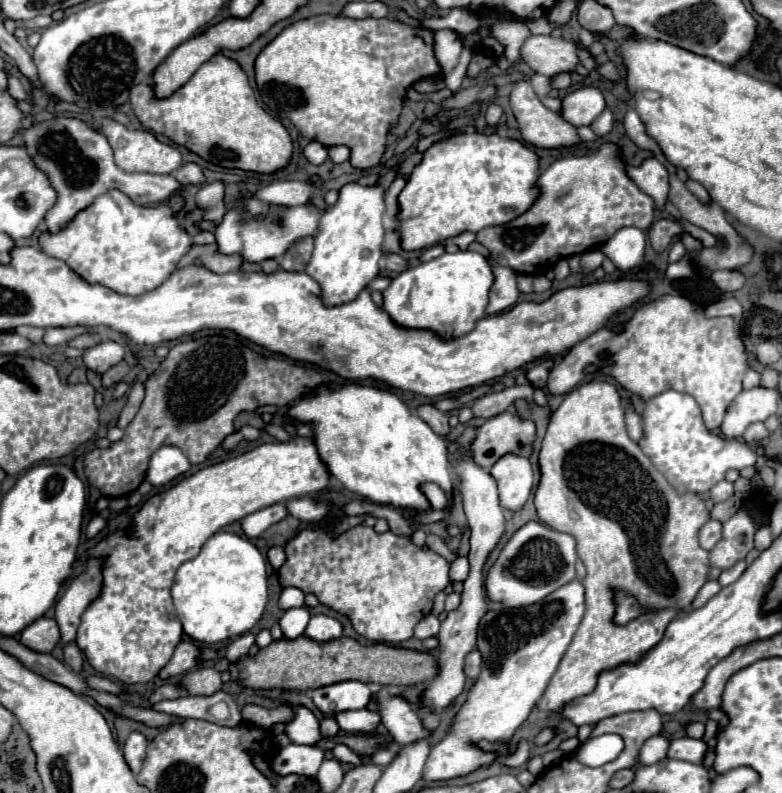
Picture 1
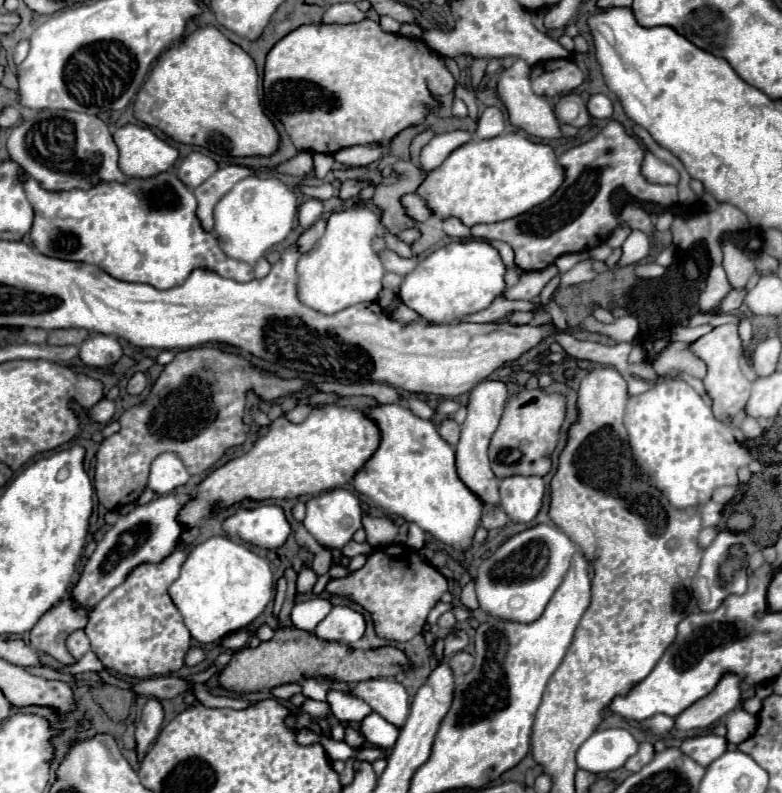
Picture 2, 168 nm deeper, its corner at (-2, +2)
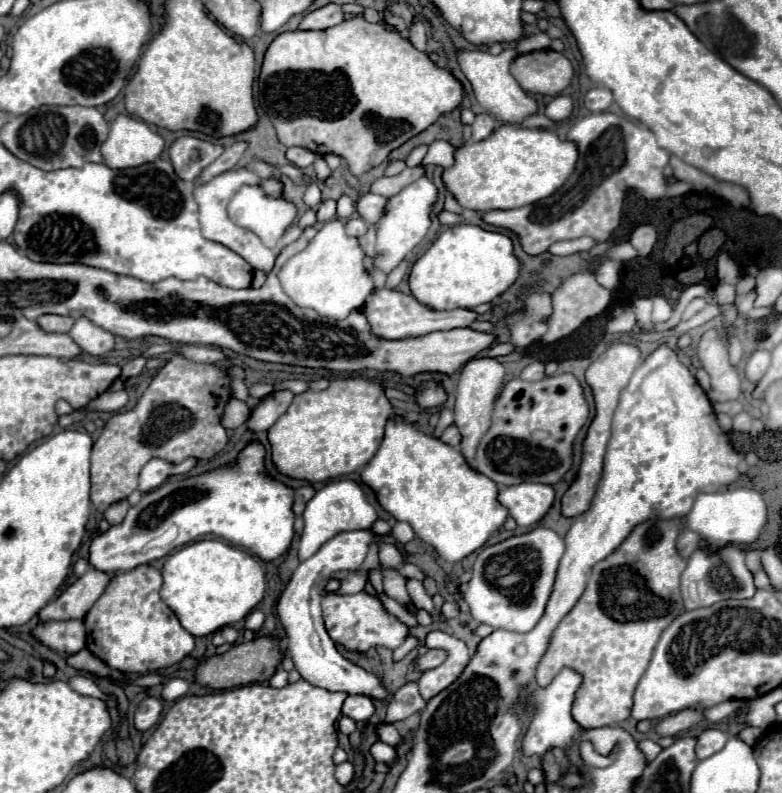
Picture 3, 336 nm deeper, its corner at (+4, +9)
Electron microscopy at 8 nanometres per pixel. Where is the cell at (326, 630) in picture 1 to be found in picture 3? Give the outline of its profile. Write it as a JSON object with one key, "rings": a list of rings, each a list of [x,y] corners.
{"rings":[[[360,591],[356,595],[338,595],[330,593],[322,597],[322,611],[324,611],[324,621],[330,637],[346,647],[348,651],[356,653],[366,653],[372,647],[386,647],[386,649],[396,649],[404,643],[404,639],[410,635],[408,625],[404,625],[398,617],[388,613],[382,605],[382,601],[366,591]]]}

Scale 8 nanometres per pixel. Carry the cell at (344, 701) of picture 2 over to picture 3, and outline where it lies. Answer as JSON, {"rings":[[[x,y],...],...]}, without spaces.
{"rings":[[[350,695],[344,701],[342,713],[352,717],[354,721],[368,721],[374,715],[374,701],[366,695]]]}

